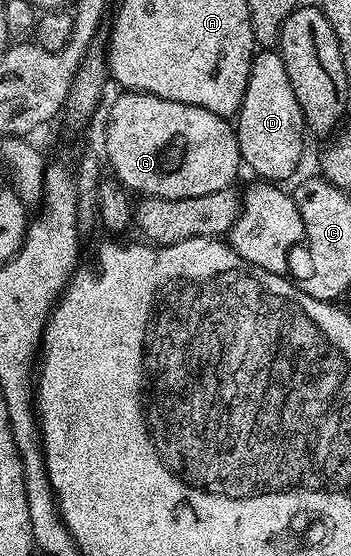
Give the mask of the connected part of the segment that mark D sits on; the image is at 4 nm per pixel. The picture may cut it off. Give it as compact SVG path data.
M277 51L256 52L251 60L249 83L245 87L245 95L241 99L241 107L237 120L233 125L235 138L239 144L239 159L256 173L256 178L267 183L287 183L291 176L299 169L303 161L303 133L305 122L301 103L297 103L297 95L293 95L293 83L289 83L289 74L285 71L283 56Z

